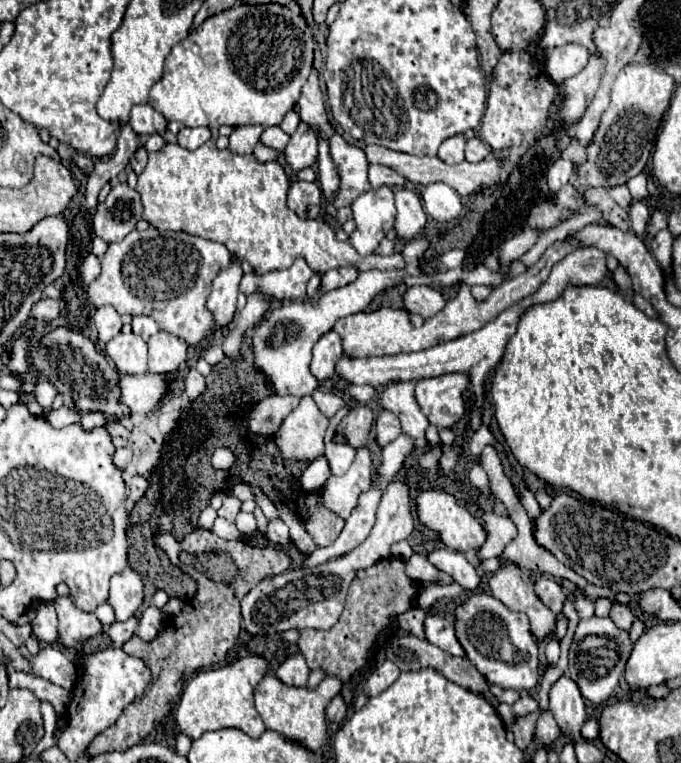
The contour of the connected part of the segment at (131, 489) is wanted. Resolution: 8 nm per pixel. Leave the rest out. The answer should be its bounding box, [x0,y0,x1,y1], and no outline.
[126,475,148,503]

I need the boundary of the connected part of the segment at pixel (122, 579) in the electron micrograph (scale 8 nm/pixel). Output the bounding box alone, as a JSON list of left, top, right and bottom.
[108,567,144,621]

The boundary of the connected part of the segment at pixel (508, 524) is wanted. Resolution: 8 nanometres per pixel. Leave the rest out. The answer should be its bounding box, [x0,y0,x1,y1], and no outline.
[478,511,516,559]

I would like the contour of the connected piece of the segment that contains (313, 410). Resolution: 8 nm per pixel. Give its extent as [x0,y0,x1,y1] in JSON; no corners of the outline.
[276,397,328,461]

